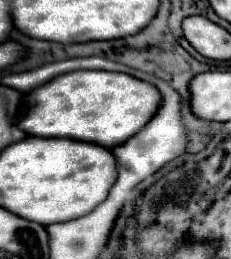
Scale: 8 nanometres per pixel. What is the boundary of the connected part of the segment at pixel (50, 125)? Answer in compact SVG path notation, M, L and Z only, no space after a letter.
M73 71L27 93L19 127L23 127L27 135L71 137L111 149L125 143L151 121L151 115L159 111L159 99L163 99L163 95L159 95L157 87L127 73Z

